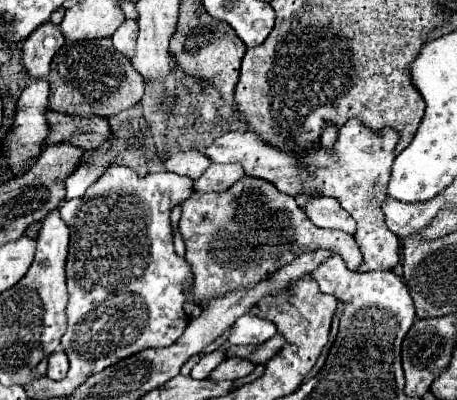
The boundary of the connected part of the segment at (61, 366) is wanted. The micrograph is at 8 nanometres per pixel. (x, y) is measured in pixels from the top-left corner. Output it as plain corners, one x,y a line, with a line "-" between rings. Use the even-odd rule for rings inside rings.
57,350
57,352
53,352
53,354
47,358
47,376
49,376
49,378
61,380
61,378
67,374
67,368
69,368
69,362
67,362
65,352

